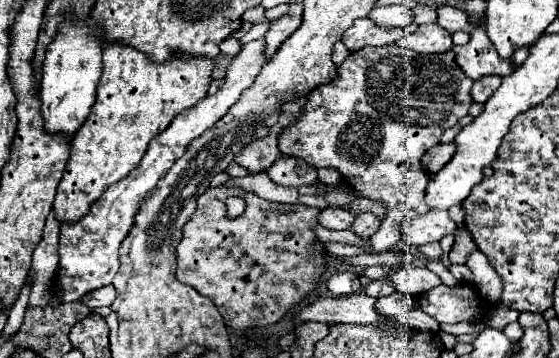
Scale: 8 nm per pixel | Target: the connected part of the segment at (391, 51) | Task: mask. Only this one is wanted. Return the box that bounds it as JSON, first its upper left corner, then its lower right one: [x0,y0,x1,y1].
[278,44,472,257]

